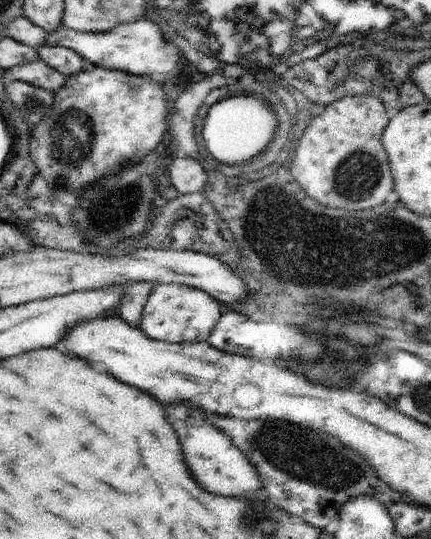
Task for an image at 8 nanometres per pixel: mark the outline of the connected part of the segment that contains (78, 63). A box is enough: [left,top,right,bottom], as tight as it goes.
[37,44,85,77]

